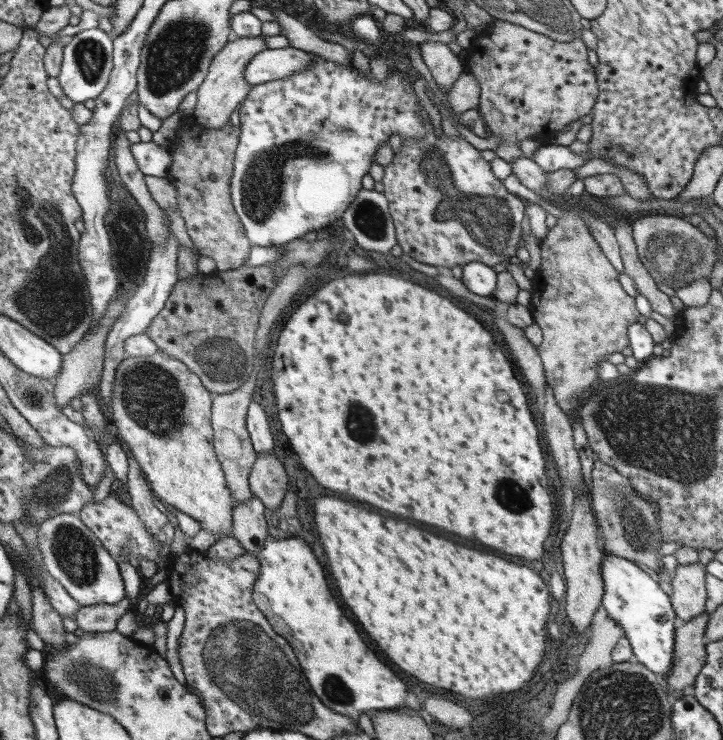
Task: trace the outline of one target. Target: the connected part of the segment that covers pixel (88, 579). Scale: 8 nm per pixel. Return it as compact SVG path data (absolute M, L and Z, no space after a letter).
M63 512L47 518L39 525L37 537L44 568L82 607L124 600L127 592L119 566L77 514Z

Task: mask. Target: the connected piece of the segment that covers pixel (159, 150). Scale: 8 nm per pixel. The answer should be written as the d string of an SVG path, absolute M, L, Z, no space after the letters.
M140 141L140 143L131 144L131 151L145 176L169 178L173 156L168 146L156 144L154 141Z

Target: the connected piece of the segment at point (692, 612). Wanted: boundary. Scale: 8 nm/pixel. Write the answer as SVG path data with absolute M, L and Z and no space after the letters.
M694 563L678 565L672 574L673 593L671 605L680 620L689 621L693 616L706 612L707 572L705 565Z

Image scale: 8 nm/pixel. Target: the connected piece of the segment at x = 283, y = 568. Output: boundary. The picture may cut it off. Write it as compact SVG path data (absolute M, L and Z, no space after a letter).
M268 534L256 558L260 570L253 586L253 601L274 632L290 643L316 699L356 722L362 712L408 707L406 684L380 662L354 622L344 614L312 547L298 535L279 539Z

